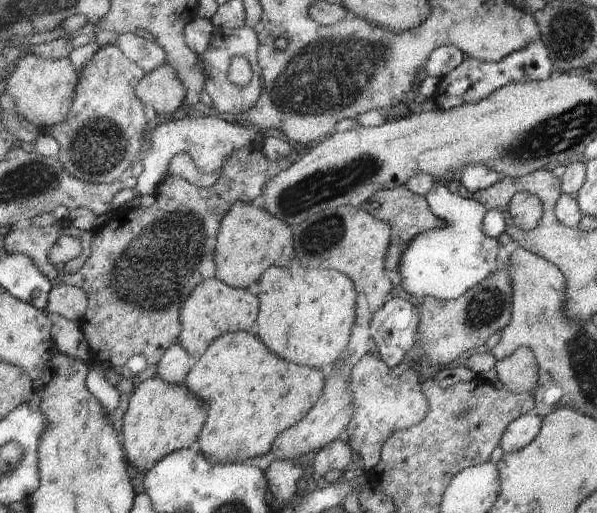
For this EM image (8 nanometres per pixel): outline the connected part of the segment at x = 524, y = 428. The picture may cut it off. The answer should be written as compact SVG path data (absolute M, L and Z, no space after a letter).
M535 411L520 415L518 419L511 421L504 430L499 446L505 453L514 453L524 449L536 439L542 427L542 418Z

